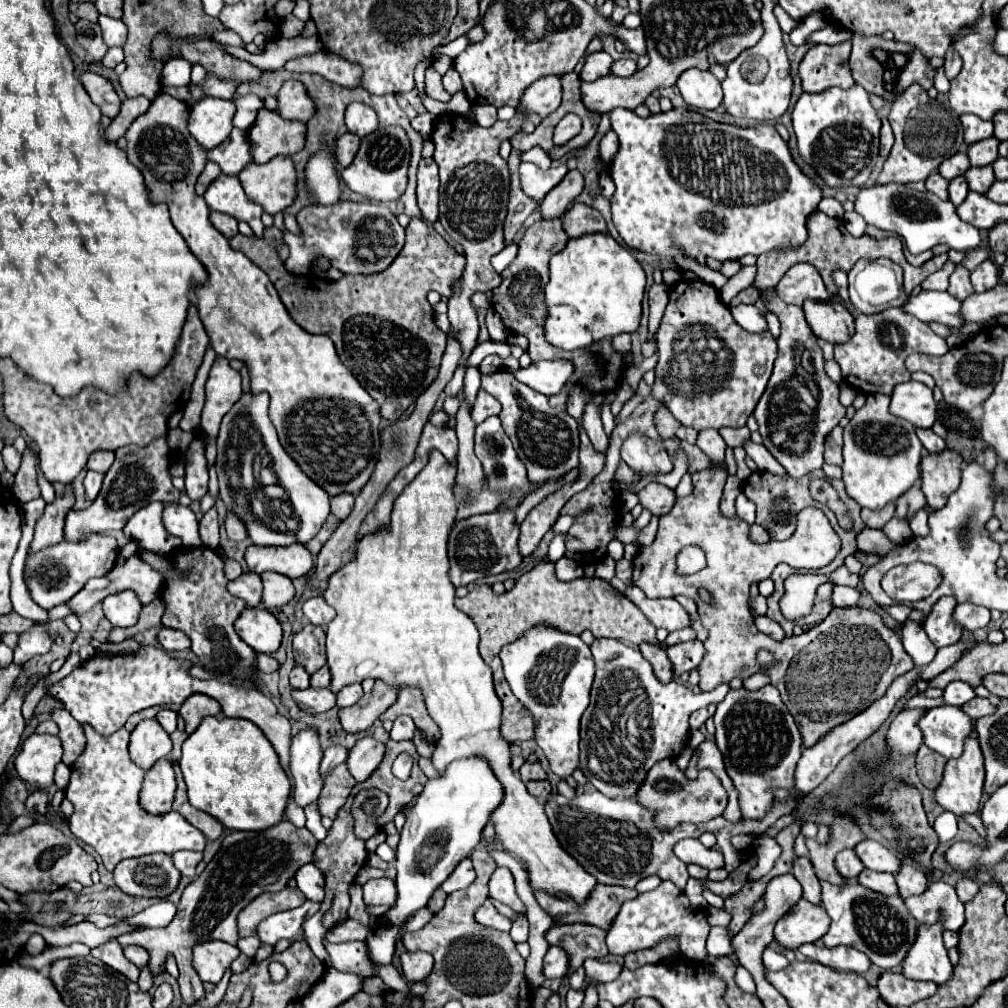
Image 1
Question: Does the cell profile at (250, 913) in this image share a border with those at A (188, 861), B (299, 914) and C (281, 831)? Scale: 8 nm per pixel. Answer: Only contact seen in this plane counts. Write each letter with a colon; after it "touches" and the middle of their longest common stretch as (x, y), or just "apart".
A: apart
B: touches (277, 913)
C: touches (250, 902)

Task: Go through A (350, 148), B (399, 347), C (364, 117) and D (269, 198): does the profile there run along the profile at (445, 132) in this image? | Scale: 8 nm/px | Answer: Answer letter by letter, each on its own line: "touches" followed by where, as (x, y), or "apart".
A: apart
B: touches (460, 276)
C: apart
D: apart

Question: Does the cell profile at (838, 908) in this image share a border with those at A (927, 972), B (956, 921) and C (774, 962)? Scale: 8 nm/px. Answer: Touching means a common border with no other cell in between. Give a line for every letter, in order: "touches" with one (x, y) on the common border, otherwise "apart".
A: touches (910, 944)
B: touches (909, 912)
C: apart

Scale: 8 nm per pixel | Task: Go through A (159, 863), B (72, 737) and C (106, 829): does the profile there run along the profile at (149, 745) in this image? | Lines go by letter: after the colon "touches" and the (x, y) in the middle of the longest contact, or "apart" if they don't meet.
A: apart
B: apart
C: touches (130, 756)

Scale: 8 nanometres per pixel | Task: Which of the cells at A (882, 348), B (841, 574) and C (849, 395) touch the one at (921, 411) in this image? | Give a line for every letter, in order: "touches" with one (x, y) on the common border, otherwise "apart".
A: touches (896, 384)
B: apart
C: apart

